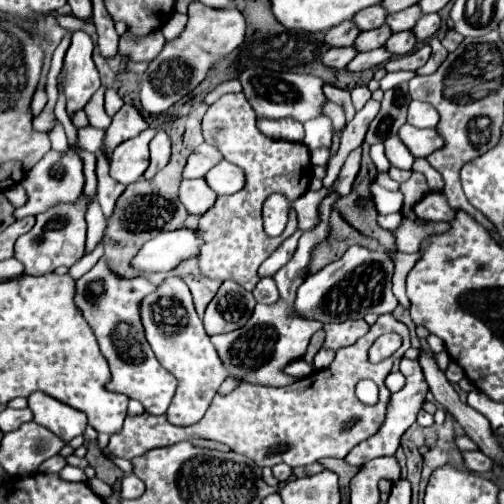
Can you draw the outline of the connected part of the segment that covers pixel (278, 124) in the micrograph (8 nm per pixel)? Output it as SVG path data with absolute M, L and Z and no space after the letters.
M260 119L258 129L272 139L284 139L284 141L301 143L305 136L303 125L292 119L280 119L280 121Z

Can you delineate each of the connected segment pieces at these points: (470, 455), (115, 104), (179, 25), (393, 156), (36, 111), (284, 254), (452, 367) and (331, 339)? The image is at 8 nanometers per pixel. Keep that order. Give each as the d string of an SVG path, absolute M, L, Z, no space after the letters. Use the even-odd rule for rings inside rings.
M462 451L462 459L468 471L474 473L486 473L492 467L492 459L488 459L482 451Z
M108 89L106 92L106 113L112 117L120 107L124 104L122 98L113 89Z
M174 13L174 19L170 19L170 21L162 27L162 33L164 33L166 41L172 41L176 35L180 35L180 31L184 31L184 27L186 27L186 15Z
M398 137L386 139L386 141L384 141L384 147L386 147L386 157L388 157L388 161L390 161L392 167L412 169L414 157L412 157L412 153L406 149L406 145L404 145Z
M38 89L36 93L34 93L34 99L32 99L32 115L34 117L38 117L40 115L40 111L44 109L44 105L46 105L46 101L48 101L48 97L46 97L46 91L44 89Z
M296 231L294 235L290 235L262 265L260 265L260 269L258 269L258 273L260 273L260 277L268 277L268 275L274 275L280 267L284 267L290 259L292 259L292 255L294 255L294 251L296 251L296 243L298 243L298 239L300 239L300 231Z
M452 361L444 373L449 382L453 384L459 383L459 381L465 377L464 370L458 365L458 363L456 363L456 361Z
M348 319L342 323L328 323L324 325L324 333L326 333L326 341L324 341L324 349L332 349L338 351L340 347L348 347L354 345L362 335L366 335L370 329L370 325L364 319Z

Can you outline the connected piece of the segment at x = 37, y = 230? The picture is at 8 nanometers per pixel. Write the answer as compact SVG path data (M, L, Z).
M82 195L76 203L56 203L48 211L36 215L36 225L30 233L22 235L16 241L16 259L24 265L24 275L46 275L54 273L54 269L66 265L72 267L76 261L84 257L84 243L86 243L86 209L90 205L90 197Z

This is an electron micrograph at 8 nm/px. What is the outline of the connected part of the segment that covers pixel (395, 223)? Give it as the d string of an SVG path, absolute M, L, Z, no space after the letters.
M392 213L392 215L380 215L378 217L378 225L380 227L384 227L384 229L388 229L388 231L394 231L394 229L398 229L400 227L400 223L402 223L402 213Z

